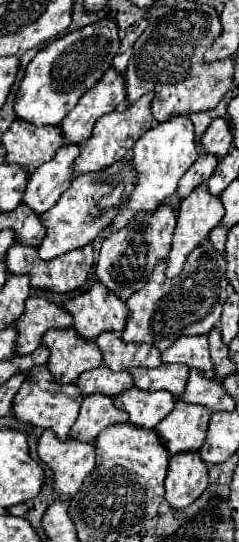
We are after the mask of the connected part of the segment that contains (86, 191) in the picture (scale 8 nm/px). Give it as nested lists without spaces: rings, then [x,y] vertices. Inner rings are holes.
[[[120,161],[116,165],[112,165],[110,169],[102,171],[102,173],[86,173],[86,175],[78,175],[72,185],[62,193],[60,201],[48,209],[48,213],[44,213],[42,219],[42,225],[46,227],[46,237],[42,241],[42,245],[38,247],[38,257],[42,261],[50,261],[58,255],[64,255],[68,251],[74,251],[78,247],[84,247],[88,243],[92,243],[96,239],[96,235],[100,231],[106,229],[108,221],[116,215],[114,209],[110,209],[106,215],[98,217],[98,219],[92,219],[88,215],[88,209],[92,209],[92,203],[100,201],[100,197],[104,193],[110,193],[114,189],[114,185],[118,185],[120,181],[124,181],[124,185],[128,185],[128,189],[132,189],[132,177],[136,173],[132,173],[132,169],[128,169],[128,161]]]

